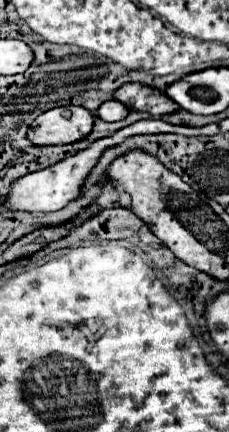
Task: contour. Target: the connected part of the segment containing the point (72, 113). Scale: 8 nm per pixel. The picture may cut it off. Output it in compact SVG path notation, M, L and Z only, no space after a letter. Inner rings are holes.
M57 107L41 113L29 127L27 139L33 145L65 145L85 137L93 127L91 111L83 107Z

